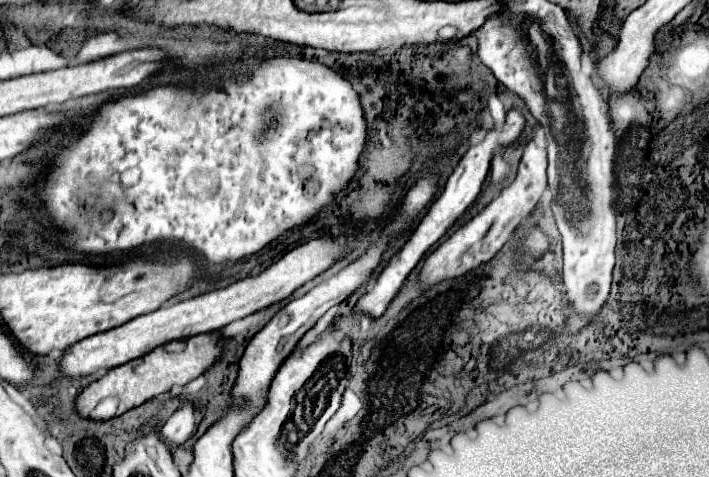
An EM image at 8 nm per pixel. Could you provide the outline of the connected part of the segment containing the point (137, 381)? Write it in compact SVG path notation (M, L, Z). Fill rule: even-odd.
M218 332L198 334L186 340L174 340L174 342L162 344L154 348L152 352L148 352L146 356L140 356L136 360L130 360L122 366L112 368L100 380L86 386L76 400L76 408L82 416L92 420L108 420L112 416L120 416L126 410L136 408L142 402L168 392L172 386L184 386L190 380L204 374L216 360L220 360L222 346L224 346L224 340ZM106 400L112 400L112 408L108 412L100 412L100 406L106 404Z

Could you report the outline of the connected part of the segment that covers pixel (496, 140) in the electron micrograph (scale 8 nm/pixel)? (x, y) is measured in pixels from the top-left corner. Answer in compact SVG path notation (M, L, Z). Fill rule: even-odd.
M512 108L512 110L508 112L508 116L506 116L506 120L504 120L502 126L492 128L492 130L484 136L482 142L478 142L478 144L474 144L474 146L468 148L468 152L462 156L462 160L460 160L458 166L454 168L452 176L448 178L448 182L446 182L446 186L444 186L440 198L436 198L436 200L432 202L432 206L428 208L426 216L424 216L424 218L420 220L420 224L414 228L414 232L410 234L408 242L404 244L404 248L402 248L400 252L396 252L396 254L388 260L386 268L384 268L382 274L378 276L376 284L372 286L372 290L368 290L368 292L358 300L358 304L356 304L356 310L358 310L358 312L366 312L366 314L370 314L372 318L380 318L380 316L386 312L386 308L390 306L390 302L398 296L400 288L404 286L408 274L416 268L416 264L424 258L424 254L426 254L426 252L446 234L446 230L468 210L468 206L476 202L478 194L482 192L486 174L488 174L488 170L490 170L490 162L492 162L492 158L494 158L494 152L496 152L498 148L506 148L506 146L514 144L514 142L520 138L520 134L524 132L524 128L526 128L526 118L524 118L522 110L520 110L520 108Z

